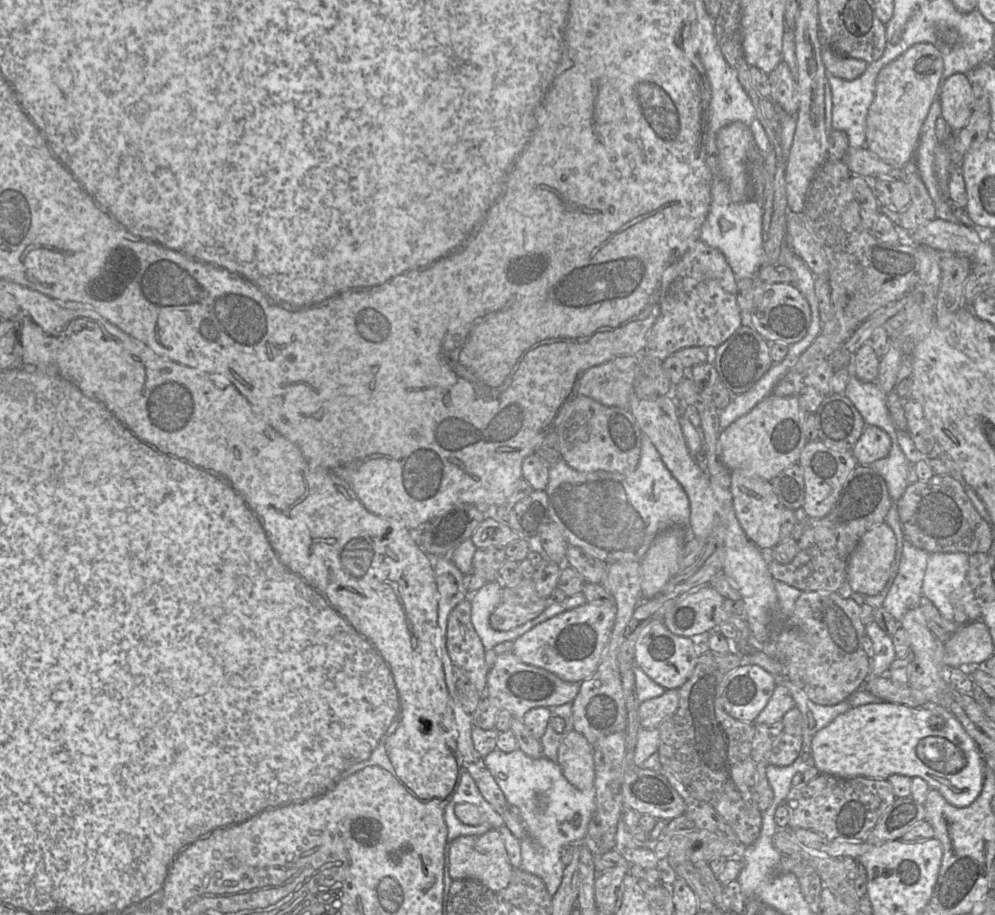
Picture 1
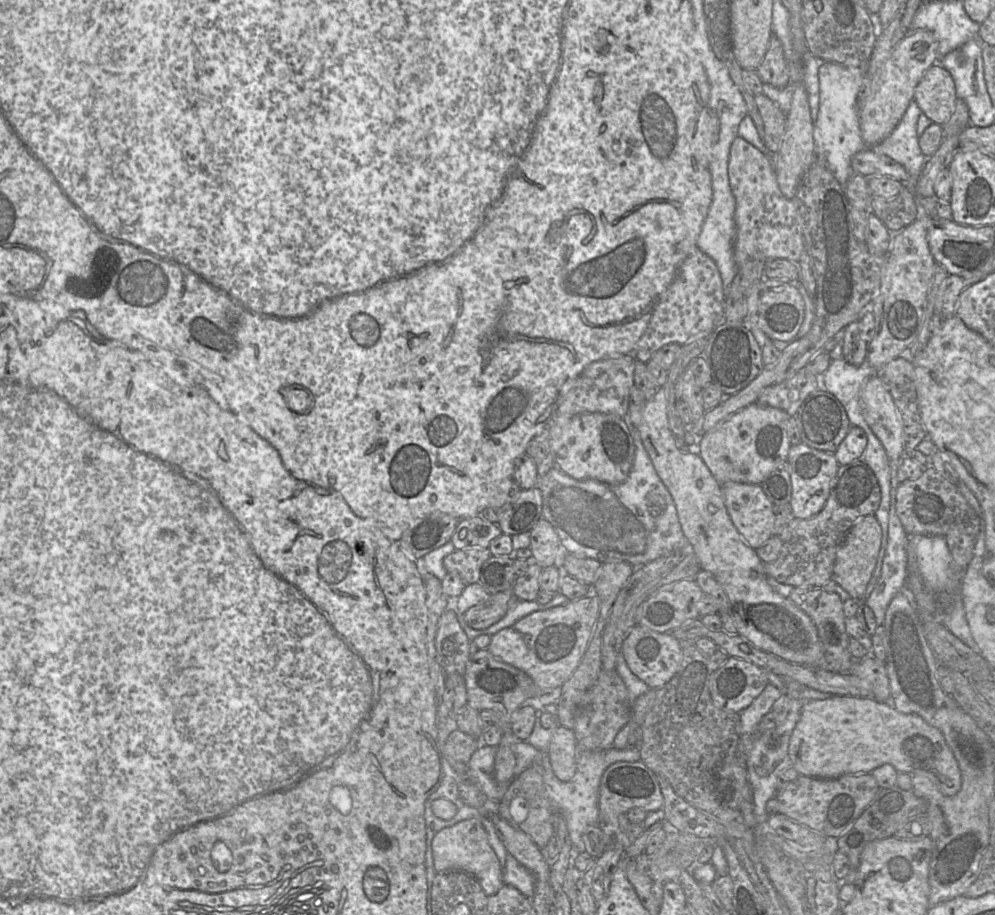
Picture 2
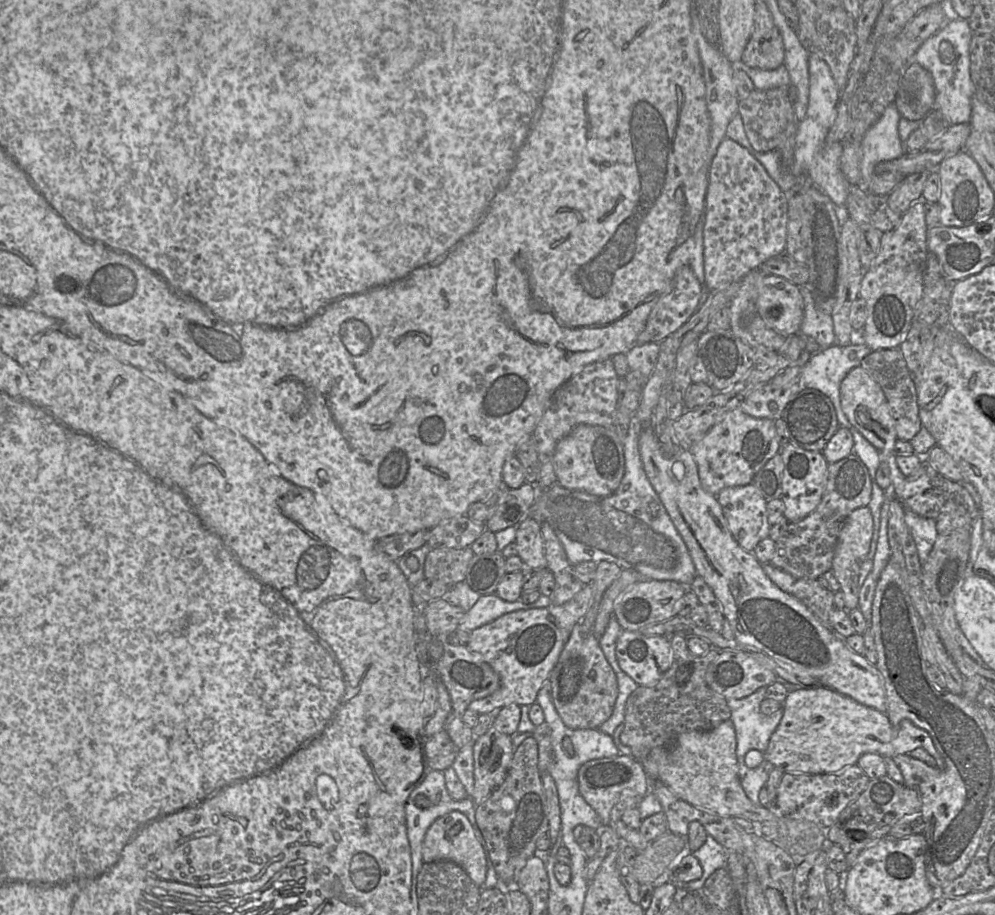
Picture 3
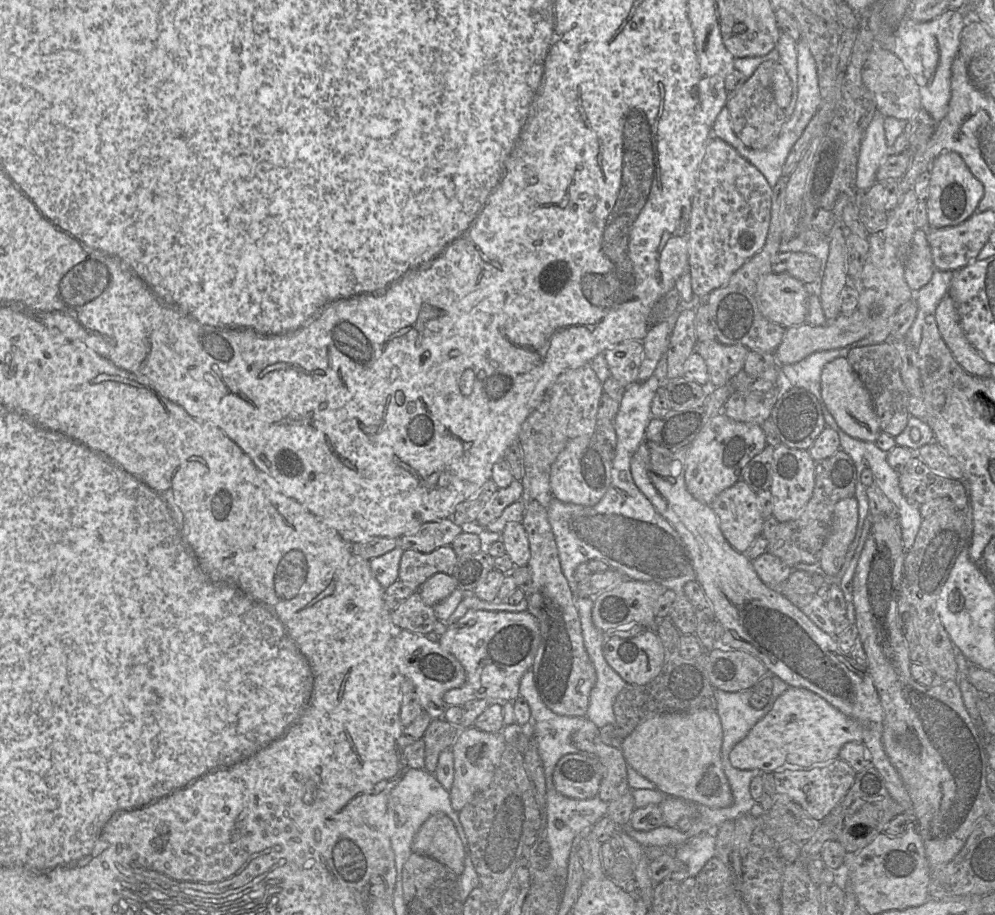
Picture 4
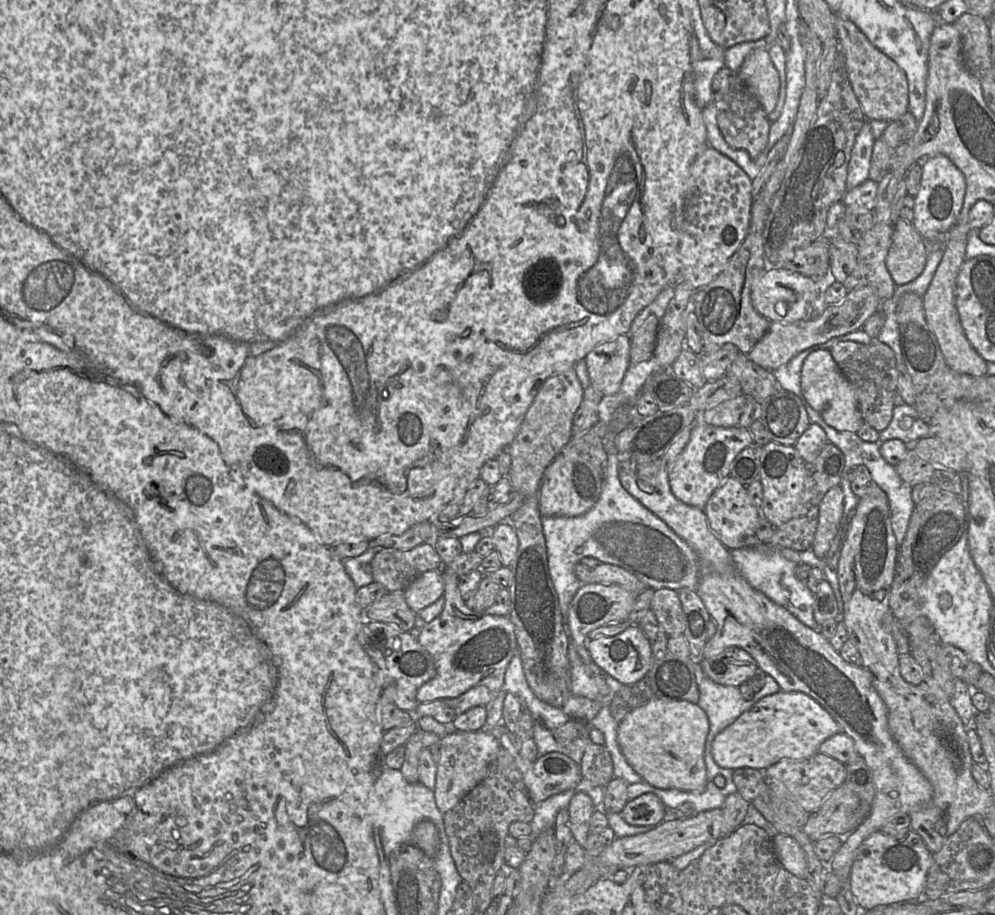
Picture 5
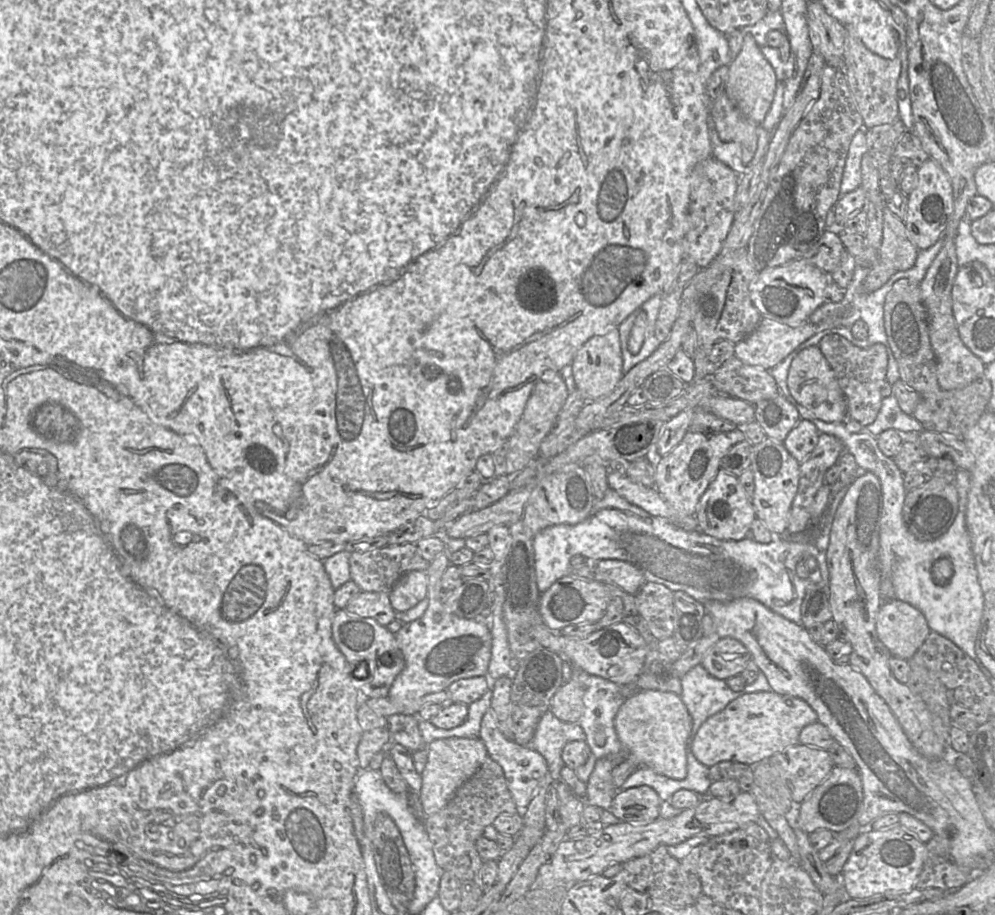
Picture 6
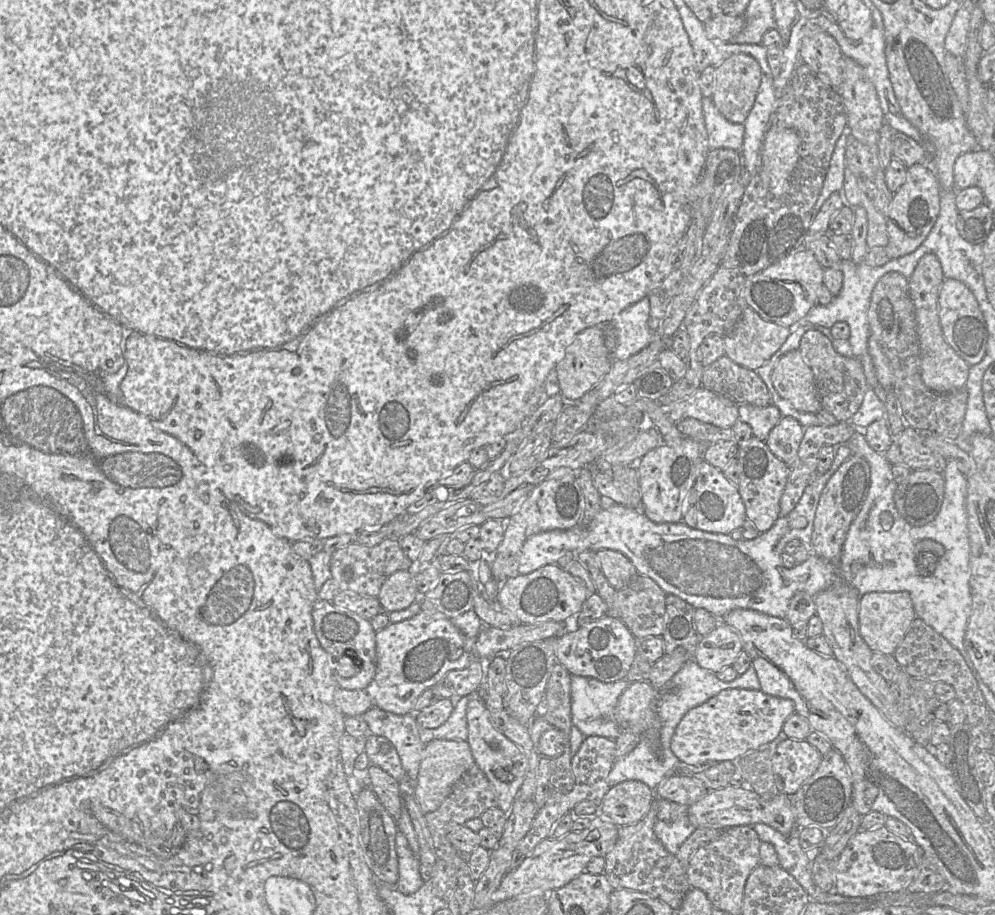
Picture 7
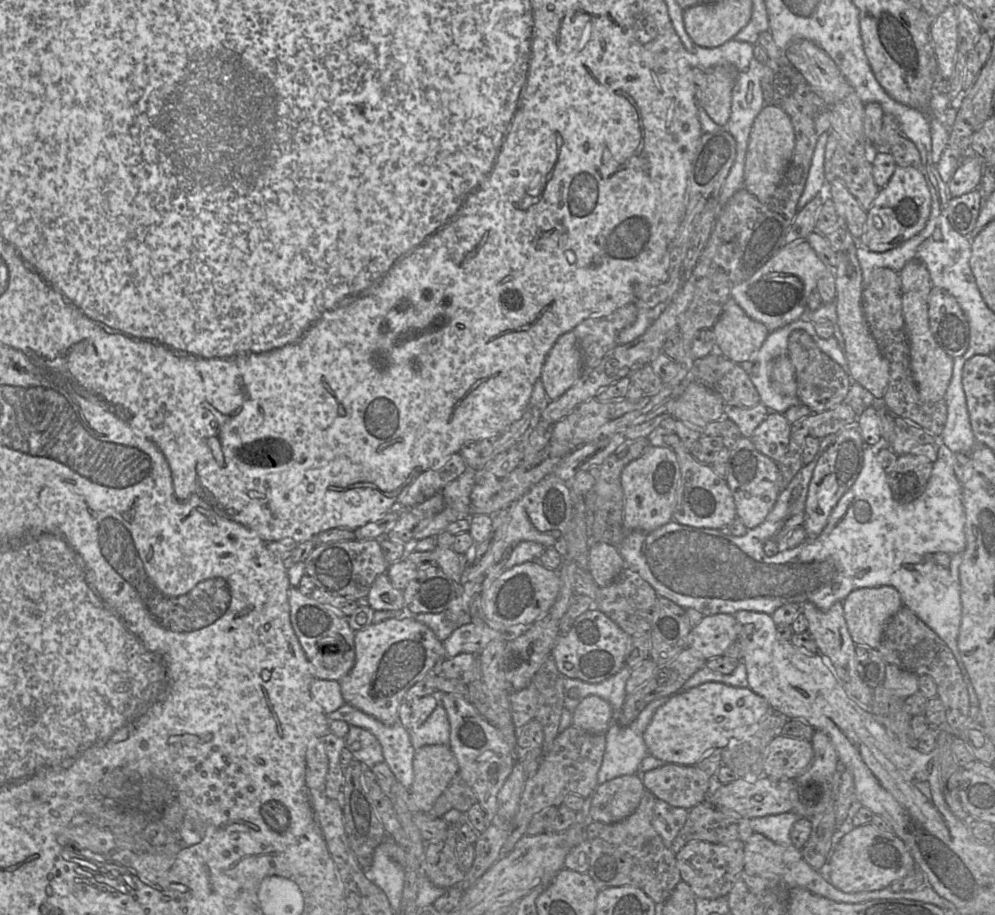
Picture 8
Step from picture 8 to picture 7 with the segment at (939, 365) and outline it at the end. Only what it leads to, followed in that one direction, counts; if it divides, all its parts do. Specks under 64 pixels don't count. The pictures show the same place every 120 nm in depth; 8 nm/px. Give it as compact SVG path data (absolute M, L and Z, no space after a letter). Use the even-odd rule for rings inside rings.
M932 253L922 256L908 278L909 294L916 313L922 380L928 389L936 393L948 393L965 388L970 369L970 365L947 343L942 332L938 297L944 280L939 259Z

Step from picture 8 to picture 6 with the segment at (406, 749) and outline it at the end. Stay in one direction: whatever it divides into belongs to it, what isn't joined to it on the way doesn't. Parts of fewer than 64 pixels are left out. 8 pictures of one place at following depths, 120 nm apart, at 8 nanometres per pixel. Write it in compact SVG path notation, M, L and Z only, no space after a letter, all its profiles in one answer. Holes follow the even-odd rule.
M394 714L387 717L387 728L392 743L397 743L411 753L420 751L428 744L424 742L418 727L419 717L415 715Z

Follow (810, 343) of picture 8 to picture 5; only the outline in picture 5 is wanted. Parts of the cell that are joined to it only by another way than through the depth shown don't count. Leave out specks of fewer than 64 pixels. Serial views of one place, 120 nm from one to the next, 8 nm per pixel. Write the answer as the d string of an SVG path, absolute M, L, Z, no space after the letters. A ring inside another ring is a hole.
M878 340L869 344L840 341L831 347L829 352L854 389L863 422L878 432L886 429L893 417L893 393L896 391L898 377L893 350Z

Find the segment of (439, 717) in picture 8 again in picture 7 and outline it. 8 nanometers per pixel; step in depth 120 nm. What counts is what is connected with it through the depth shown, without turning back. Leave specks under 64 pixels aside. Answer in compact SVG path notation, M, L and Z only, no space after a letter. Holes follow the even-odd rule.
M477 693L464 697L451 698L454 701L454 709L447 721L437 728L419 727L419 737L423 744L428 744L432 740L467 740L467 705L469 701L479 699Z

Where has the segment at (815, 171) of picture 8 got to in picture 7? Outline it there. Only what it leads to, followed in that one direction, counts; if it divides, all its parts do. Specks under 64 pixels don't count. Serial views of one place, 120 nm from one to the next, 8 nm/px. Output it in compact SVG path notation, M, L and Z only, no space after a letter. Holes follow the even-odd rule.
M846 127L843 134L836 143L829 170L827 172L822 190L815 204L815 213L821 208L824 202L835 192L840 192L844 184L844 174L846 169L845 149L850 131Z

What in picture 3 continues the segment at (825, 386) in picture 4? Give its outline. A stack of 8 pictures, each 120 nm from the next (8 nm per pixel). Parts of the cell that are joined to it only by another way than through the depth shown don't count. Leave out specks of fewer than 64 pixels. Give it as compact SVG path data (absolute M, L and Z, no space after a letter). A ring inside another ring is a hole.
M855 367L840 384L840 404L848 421L882 454L893 454L897 438L885 395L866 370Z

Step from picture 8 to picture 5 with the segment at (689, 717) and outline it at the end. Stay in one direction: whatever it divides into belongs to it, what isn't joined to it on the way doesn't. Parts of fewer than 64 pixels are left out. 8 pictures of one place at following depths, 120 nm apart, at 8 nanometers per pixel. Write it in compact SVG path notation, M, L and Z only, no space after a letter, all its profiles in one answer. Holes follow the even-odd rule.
M779 691L764 696L743 712L732 724L719 732L711 743L711 754L722 768L753 768L765 771L782 759L802 760L819 752L820 745L829 737L840 733L841 728L833 717L812 697L803 692Z

